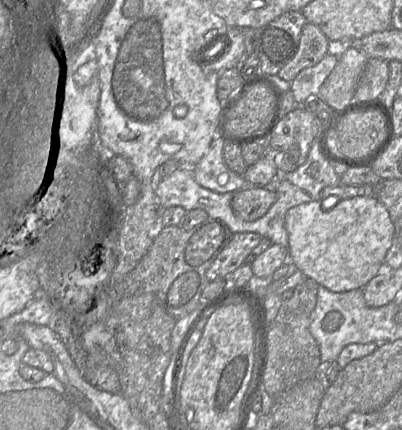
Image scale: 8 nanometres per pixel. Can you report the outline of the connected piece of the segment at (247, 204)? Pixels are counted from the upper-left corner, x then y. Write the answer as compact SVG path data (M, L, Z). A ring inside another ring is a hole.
M264 187L244 188L233 194L232 209L245 221L262 217L277 199L277 193Z

